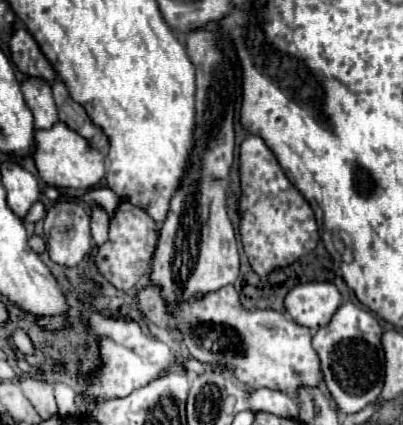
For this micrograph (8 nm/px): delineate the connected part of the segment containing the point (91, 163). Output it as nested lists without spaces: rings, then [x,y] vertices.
[[[57,122],[49,130],[37,130],[35,142],[37,142],[37,152],[33,154],[33,160],[37,164],[41,178],[49,186],[87,190],[89,186],[97,186],[105,178],[105,156],[99,150],[91,148],[85,142],[85,138],[73,134],[73,130],[69,130],[63,122]]]

